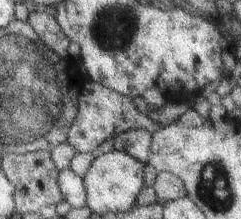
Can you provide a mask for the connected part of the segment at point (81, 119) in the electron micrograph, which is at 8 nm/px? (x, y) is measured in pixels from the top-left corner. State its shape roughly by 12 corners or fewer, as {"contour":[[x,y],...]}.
{"contour":[[85,79],[64,140],[93,153],[127,129],[161,127],[129,97]]}

